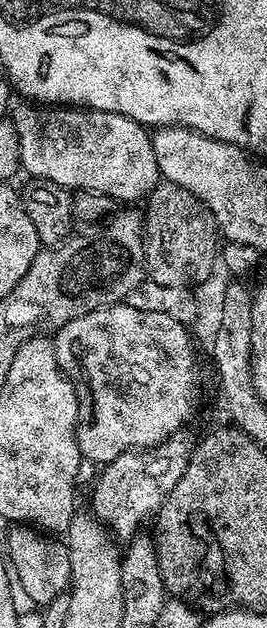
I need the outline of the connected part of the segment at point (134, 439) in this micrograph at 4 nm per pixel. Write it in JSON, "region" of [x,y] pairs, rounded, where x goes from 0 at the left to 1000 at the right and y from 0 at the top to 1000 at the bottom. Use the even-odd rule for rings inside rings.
{"region":[[[457,482],[266,508],[266,514],[213,525],[206,537],[232,551],[273,554],[273,562],[247,568],[240,564],[240,580],[288,580],[303,586],[296,639],[315,646],[315,662],[288,672],[288,704],[315,732],[390,744],[487,715],[603,709],[704,674],[738,645],[738,562],[723,557],[730,537],[712,519],[640,508],[640,502],[506,495],[506,489]]]}

